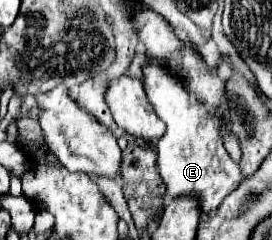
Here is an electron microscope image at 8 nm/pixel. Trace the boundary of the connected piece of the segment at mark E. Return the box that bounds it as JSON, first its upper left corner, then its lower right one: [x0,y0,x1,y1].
[143,59,243,215]

